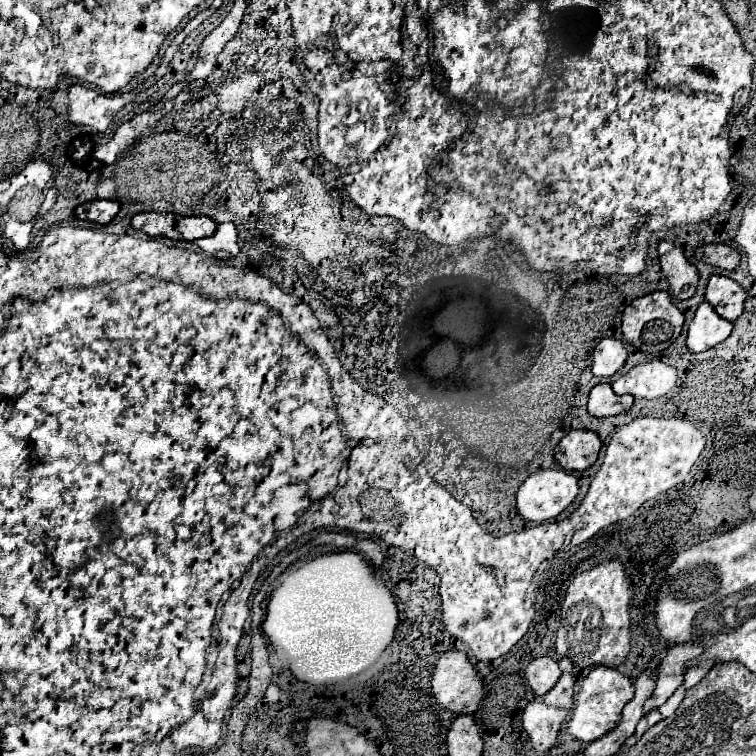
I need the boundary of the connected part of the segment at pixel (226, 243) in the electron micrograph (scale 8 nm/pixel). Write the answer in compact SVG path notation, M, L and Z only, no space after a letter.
M223 222L217 226L213 236L199 238L197 246L207 252L213 258L219 260L229 260L239 254L239 244L237 244L237 230L231 222Z

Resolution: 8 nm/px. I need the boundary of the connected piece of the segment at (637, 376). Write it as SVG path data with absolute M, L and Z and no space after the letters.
M649 360L633 366L627 374L611 382L615 394L631 394L635 398L659 398L677 382L677 370L661 360Z

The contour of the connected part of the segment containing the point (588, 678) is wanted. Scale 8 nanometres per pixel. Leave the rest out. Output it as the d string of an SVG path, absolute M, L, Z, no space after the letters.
M597 666L591 668L579 684L579 692L573 698L575 700L575 708L573 708L573 716L567 722L567 734L571 734L573 738L581 740L581 742L593 742L597 738L601 738L605 732L609 732L609 728L613 728L613 724L617 724L617 720L621 718L621 708L633 698L633 686L631 680L627 676L623 676L621 672L607 668L607 666Z

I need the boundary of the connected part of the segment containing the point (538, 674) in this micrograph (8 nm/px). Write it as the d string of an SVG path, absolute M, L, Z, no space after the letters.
M541 656L535 658L527 670L525 670L525 680L531 686L531 690L541 696L545 694L549 688L553 688L553 684L557 682L557 676L561 676L561 670L557 666L555 660L551 660L549 656Z

